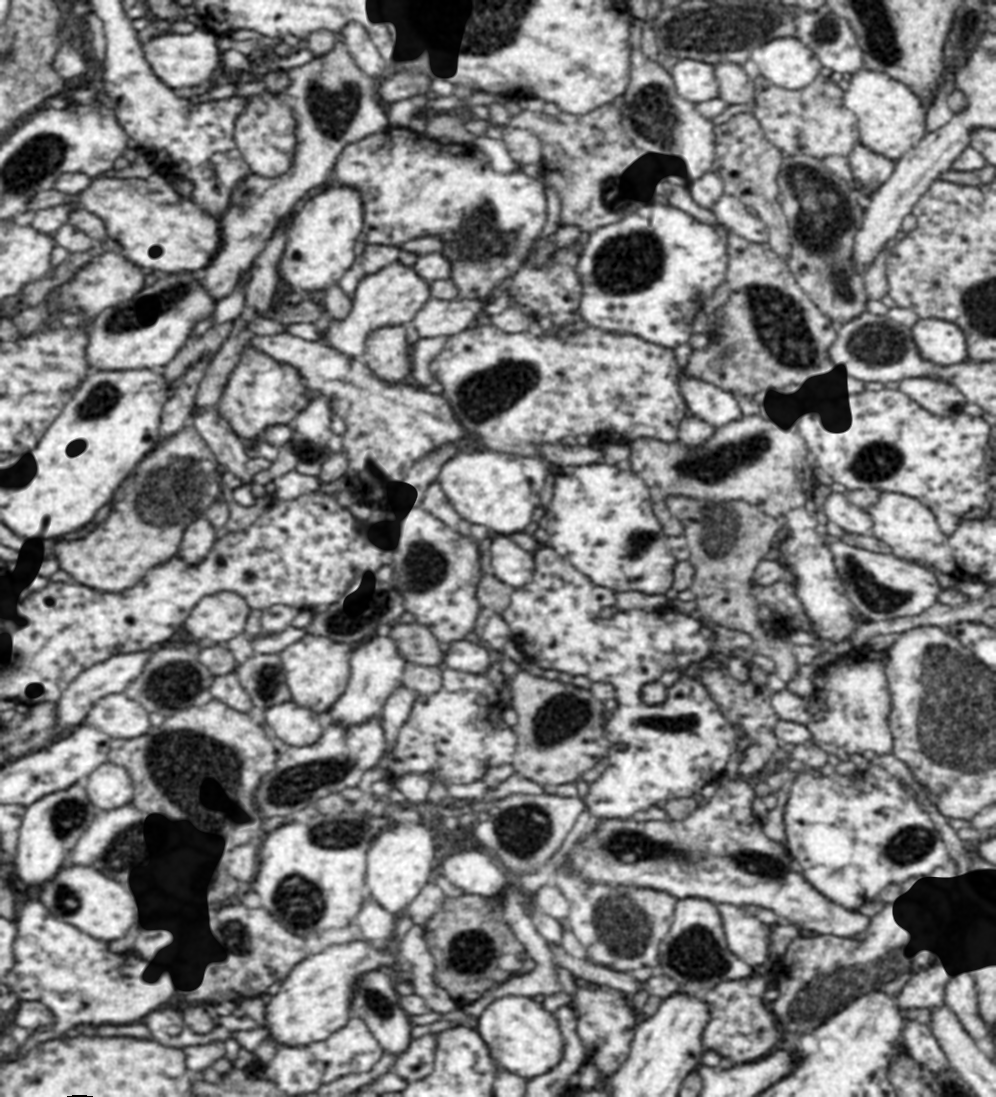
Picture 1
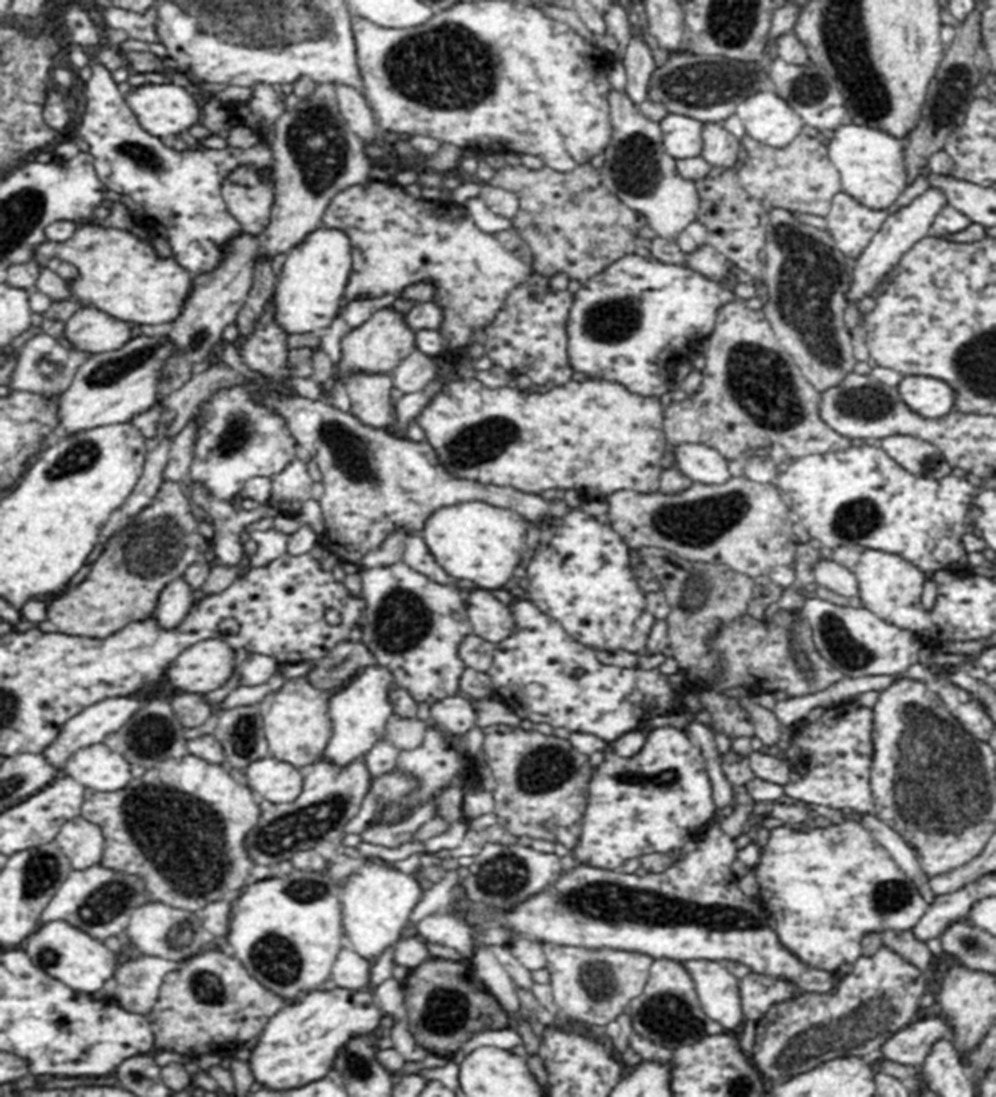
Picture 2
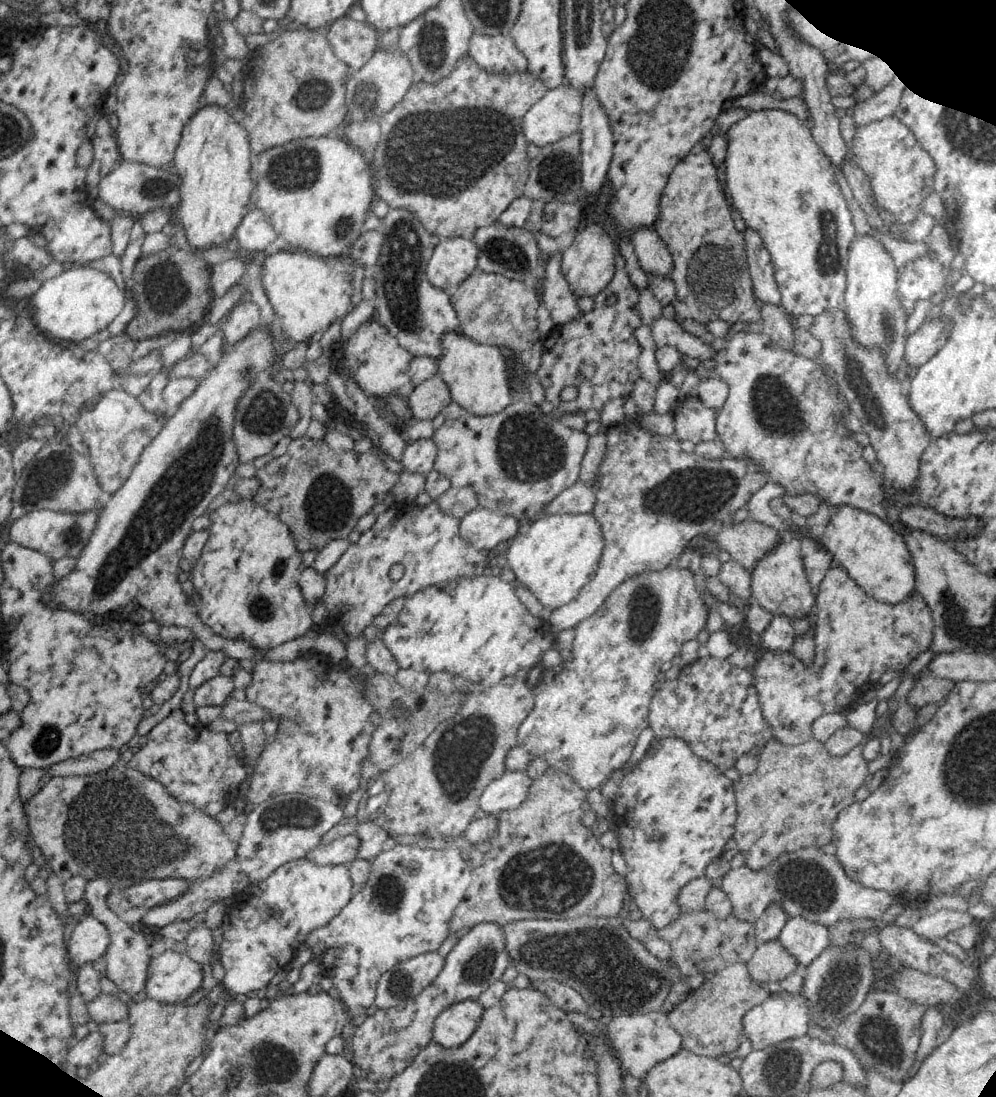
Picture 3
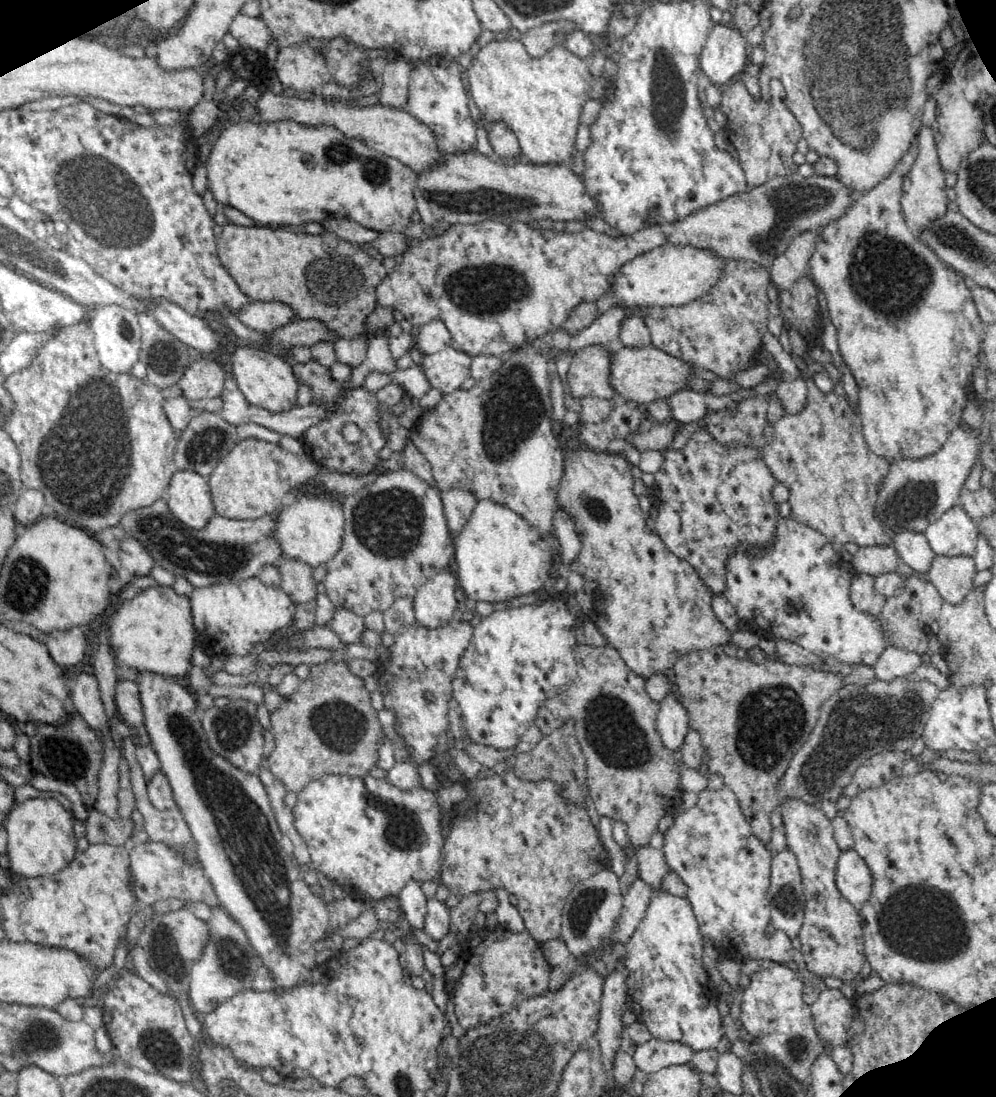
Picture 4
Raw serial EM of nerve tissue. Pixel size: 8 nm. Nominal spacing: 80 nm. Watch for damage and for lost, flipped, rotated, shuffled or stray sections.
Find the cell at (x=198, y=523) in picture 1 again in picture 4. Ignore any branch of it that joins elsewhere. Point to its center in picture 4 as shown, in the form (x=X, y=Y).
(x=265, y=318)

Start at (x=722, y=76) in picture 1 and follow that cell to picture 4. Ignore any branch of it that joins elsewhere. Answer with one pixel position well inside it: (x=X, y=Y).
(x=952, y=578)

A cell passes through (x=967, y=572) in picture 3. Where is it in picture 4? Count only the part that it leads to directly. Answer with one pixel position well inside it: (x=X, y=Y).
(x=756, y=224)

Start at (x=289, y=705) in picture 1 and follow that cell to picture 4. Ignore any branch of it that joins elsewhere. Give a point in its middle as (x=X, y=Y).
(x=190, y=500)

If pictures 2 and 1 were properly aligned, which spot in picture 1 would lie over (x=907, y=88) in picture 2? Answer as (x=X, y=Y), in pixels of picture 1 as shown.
(x=924, y=30)

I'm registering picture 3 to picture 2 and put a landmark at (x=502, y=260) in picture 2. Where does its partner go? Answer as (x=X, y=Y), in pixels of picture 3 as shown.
(x=789, y=719)

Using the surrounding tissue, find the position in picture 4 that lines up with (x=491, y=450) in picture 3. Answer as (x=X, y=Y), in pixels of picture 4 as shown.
(x=373, y=555)

